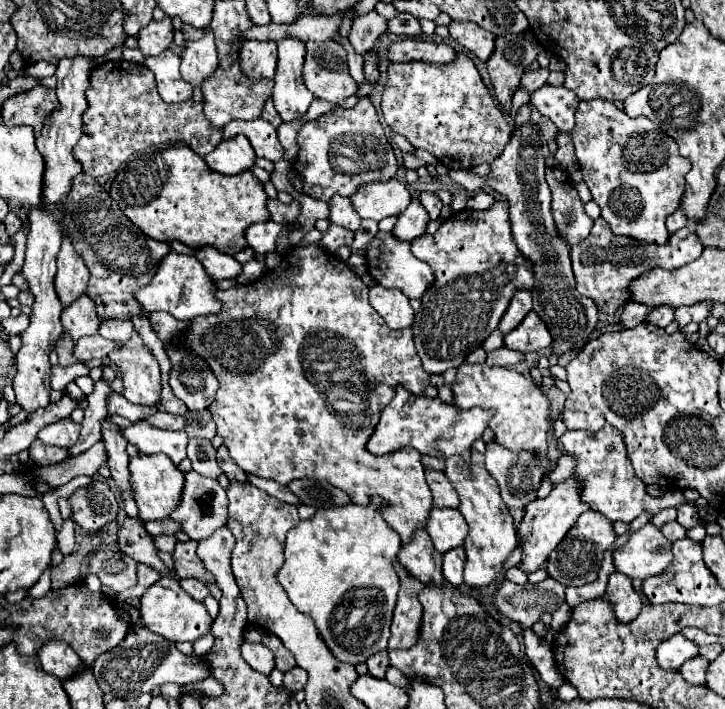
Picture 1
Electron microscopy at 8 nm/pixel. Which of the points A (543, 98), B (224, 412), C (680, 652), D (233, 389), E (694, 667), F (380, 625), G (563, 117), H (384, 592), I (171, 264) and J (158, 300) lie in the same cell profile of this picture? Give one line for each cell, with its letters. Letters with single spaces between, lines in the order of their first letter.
A G
B D
C
E
F H
I J

